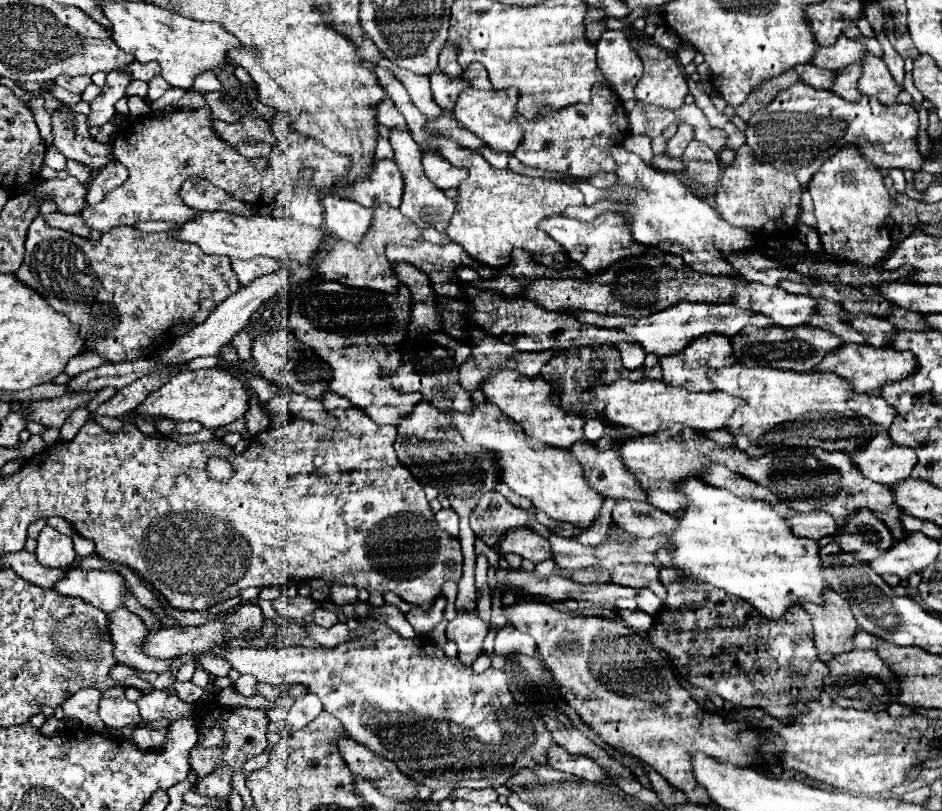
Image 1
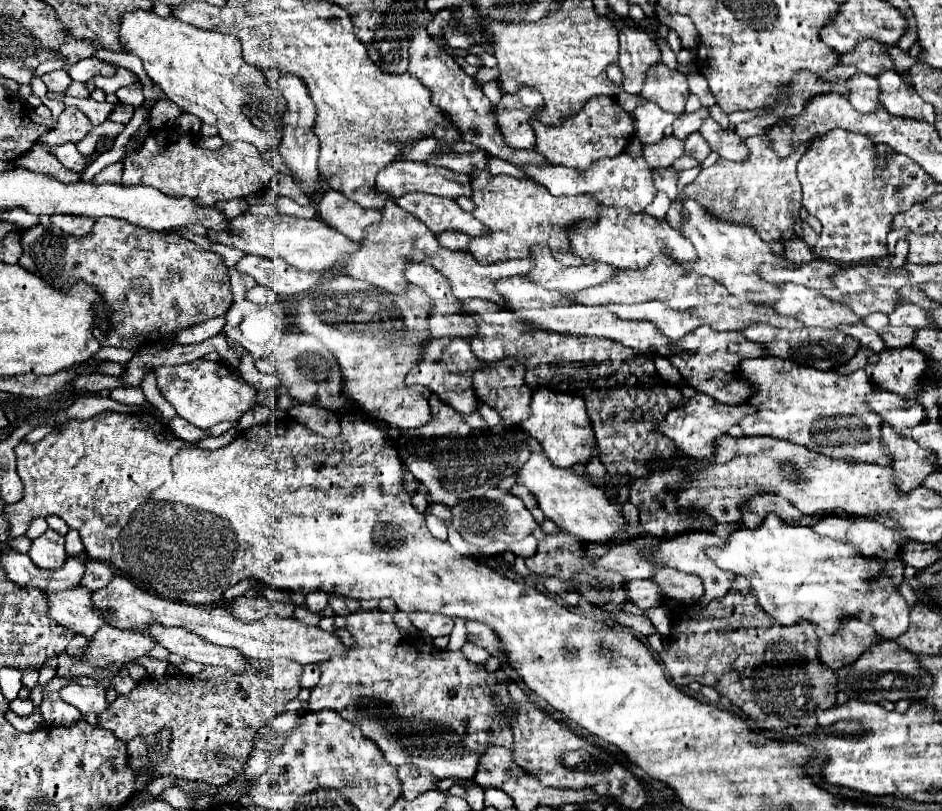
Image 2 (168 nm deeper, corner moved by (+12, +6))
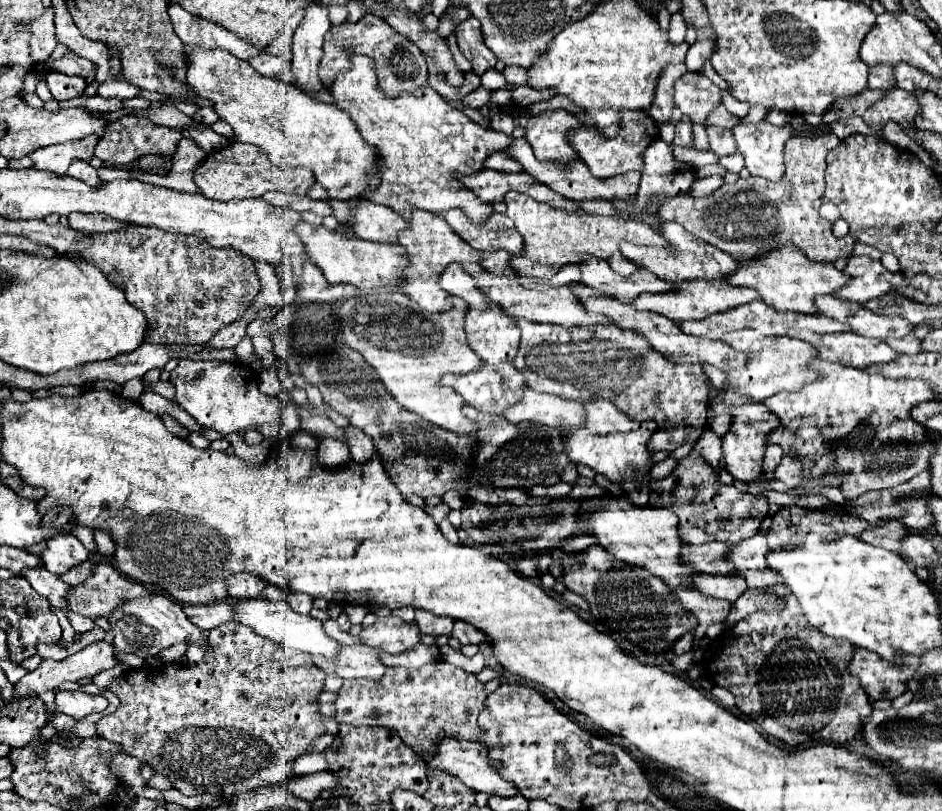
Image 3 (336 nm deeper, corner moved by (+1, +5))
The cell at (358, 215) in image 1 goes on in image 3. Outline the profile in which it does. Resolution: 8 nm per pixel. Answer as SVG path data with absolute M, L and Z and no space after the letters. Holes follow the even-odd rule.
M355 199L355 215L349 219L353 235L367 241L395 243L397 233L407 227L407 221L393 209L375 205L367 199Z

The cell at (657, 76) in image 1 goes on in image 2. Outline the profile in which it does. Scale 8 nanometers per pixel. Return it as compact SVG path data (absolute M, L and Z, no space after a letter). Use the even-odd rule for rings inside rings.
M652 66L648 70L642 96L654 104L658 104L662 110L672 114L684 114L686 98L690 96L686 74L678 70L670 70L668 66Z

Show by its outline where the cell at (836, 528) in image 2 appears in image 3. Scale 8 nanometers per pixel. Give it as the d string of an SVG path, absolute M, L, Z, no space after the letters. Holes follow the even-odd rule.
M887 521L883 525L875 525L875 527L867 529L867 531L863 531L859 535L859 539L867 541L871 545L879 545L883 549L897 551L899 549L899 539L905 533L909 533L909 529L903 523L899 523L899 521Z

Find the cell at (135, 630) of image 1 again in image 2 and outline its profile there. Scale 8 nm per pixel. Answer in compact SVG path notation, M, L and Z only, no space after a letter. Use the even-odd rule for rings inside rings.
M76 586L66 592L46 594L48 596L48 618L52 618L56 624L70 628L76 634L84 634L86 638L92 638L92 634L106 624L100 612L94 612L92 608L92 592L84 586Z

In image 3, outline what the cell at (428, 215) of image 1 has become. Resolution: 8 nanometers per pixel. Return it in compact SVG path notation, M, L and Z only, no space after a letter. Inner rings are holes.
M449 209L439 213L439 217L443 217L463 241L479 251L503 249L507 253L519 255L519 251L523 249L523 239L515 231L515 225L511 223L511 219L507 219L507 215L493 213L483 223L473 223L463 213L463 209Z

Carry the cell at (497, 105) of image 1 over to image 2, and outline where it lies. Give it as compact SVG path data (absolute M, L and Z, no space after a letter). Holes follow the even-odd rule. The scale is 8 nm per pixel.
M522 88L518 94L502 96L500 104L496 106L496 118L504 140L512 148L536 148L536 136L530 120L536 118L536 110L540 110L540 106L544 106L542 94L530 88Z

